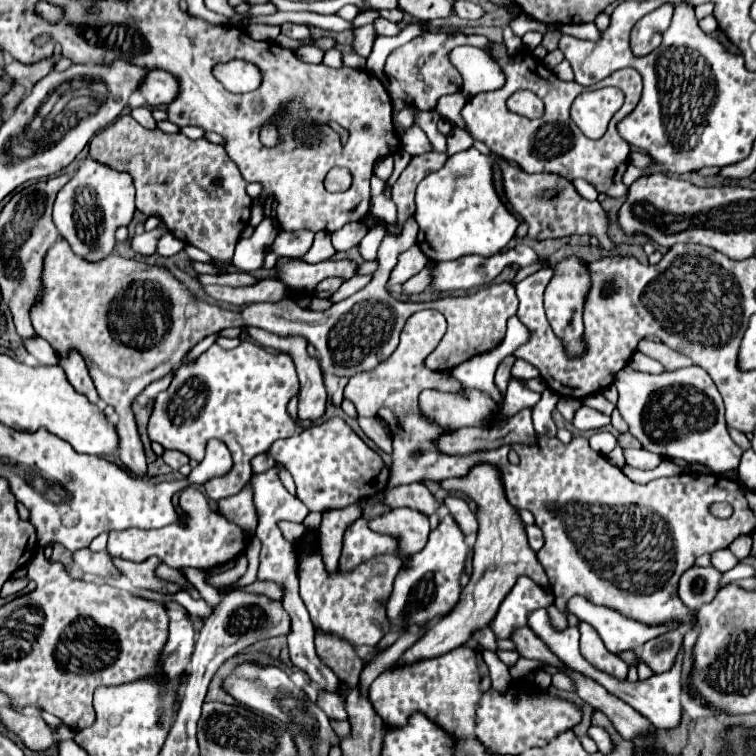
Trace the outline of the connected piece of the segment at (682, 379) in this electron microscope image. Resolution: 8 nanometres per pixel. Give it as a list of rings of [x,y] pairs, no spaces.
[[[629,365],[616,374],[613,383],[619,390],[617,408],[629,424],[629,432],[645,450],[661,458],[677,458],[687,464],[701,464],[711,474],[725,474],[739,466],[743,450],[735,446],[725,424],[723,400],[715,383],[699,366],[665,370],[659,375],[635,372]]]

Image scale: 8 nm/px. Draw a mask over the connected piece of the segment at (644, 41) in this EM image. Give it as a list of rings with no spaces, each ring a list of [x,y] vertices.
[[[661,6],[653,10],[651,14],[643,16],[631,30],[631,50],[635,56],[645,56],[651,50],[655,50],[661,44],[659,34],[667,30],[667,24],[671,22],[671,6]]]

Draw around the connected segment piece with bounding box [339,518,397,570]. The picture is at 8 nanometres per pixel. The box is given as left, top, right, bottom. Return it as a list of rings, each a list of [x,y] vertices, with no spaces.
[[[359,518],[345,532],[345,544],[343,544],[341,560],[339,560],[339,570],[353,570],[359,562],[375,554],[395,552],[395,550],[397,550],[397,542],[391,536],[383,536],[369,530],[367,520]]]

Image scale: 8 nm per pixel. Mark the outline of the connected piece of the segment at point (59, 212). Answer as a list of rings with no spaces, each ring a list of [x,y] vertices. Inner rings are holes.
[[[87,158],[81,164],[79,172],[71,178],[71,182],[67,182],[59,190],[55,208],[53,208],[53,222],[59,230],[59,234],[69,242],[71,250],[77,256],[81,256],[87,262],[99,262],[113,252],[113,248],[117,244],[115,230],[119,226],[129,226],[133,220],[133,214],[135,214],[135,188],[133,188],[131,176],[115,172],[115,170]],[[93,210],[99,216],[95,224],[91,220]]]

